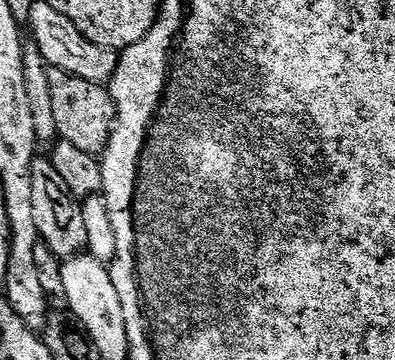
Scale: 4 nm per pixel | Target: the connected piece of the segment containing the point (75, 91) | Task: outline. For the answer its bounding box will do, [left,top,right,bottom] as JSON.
[49,69,116,155]

